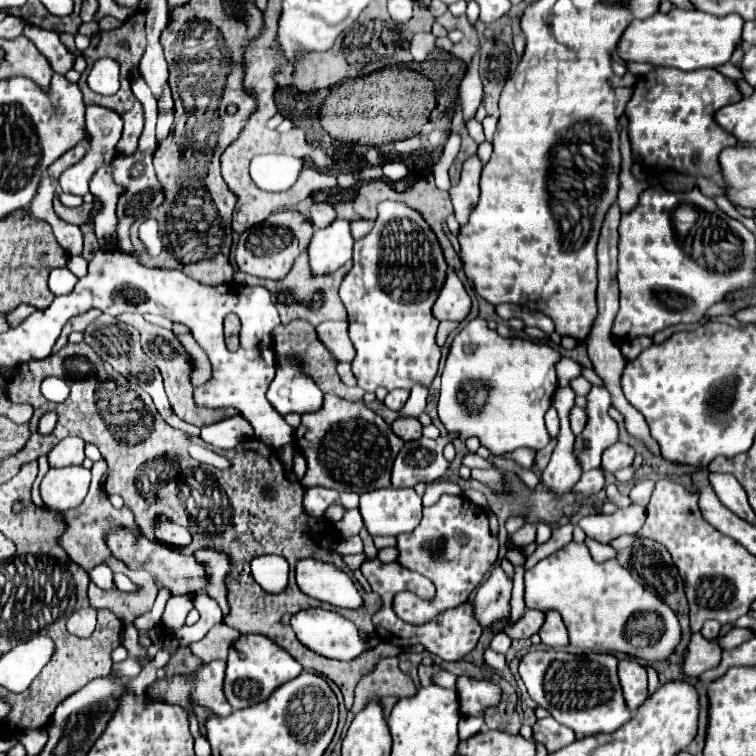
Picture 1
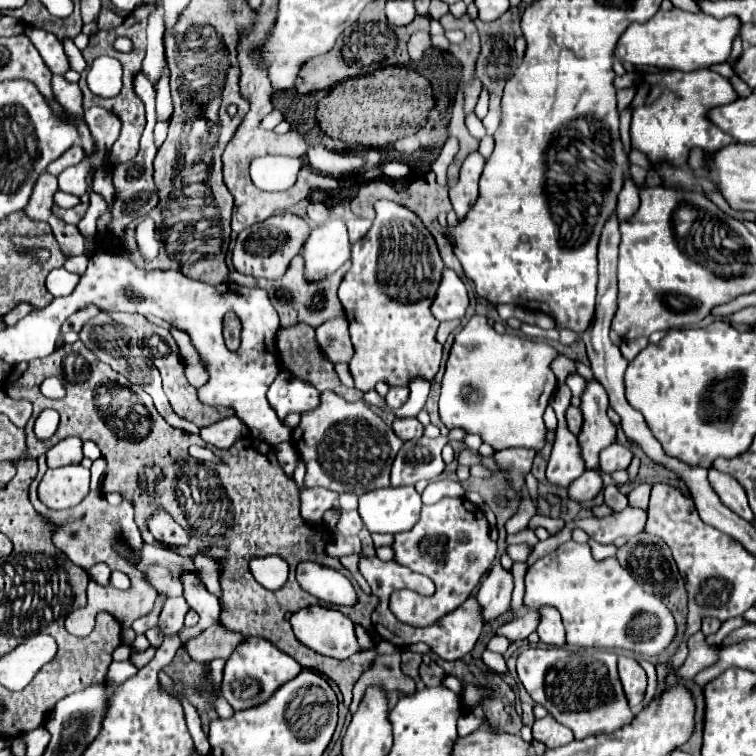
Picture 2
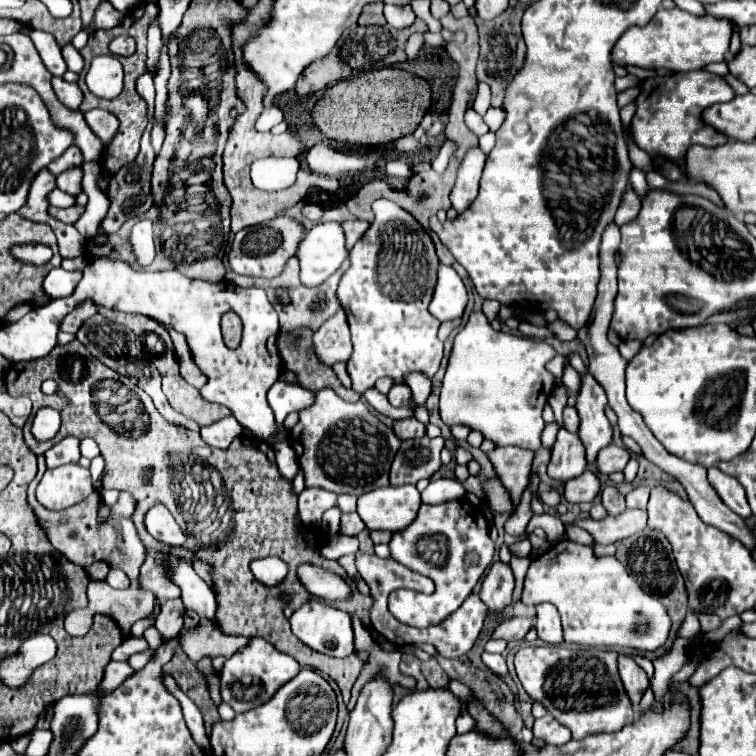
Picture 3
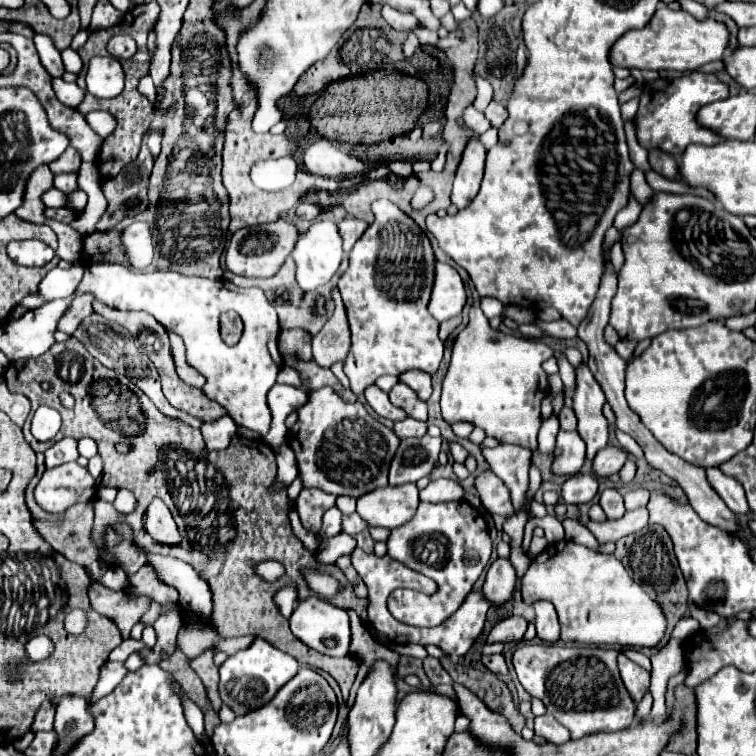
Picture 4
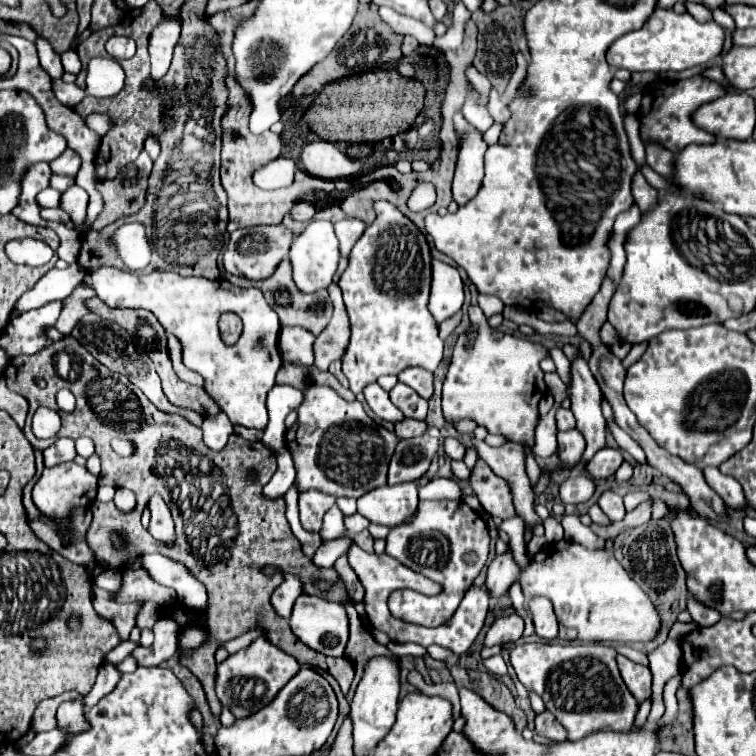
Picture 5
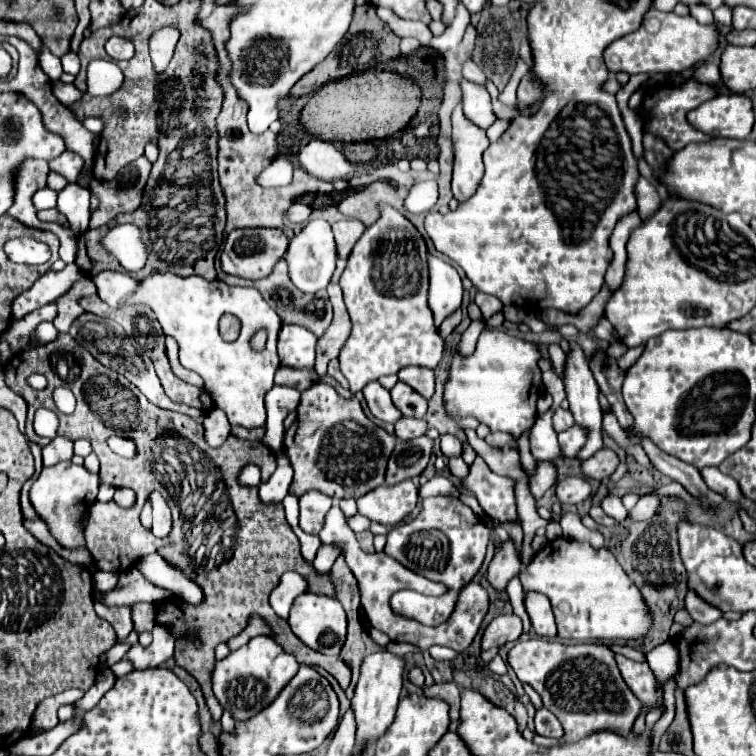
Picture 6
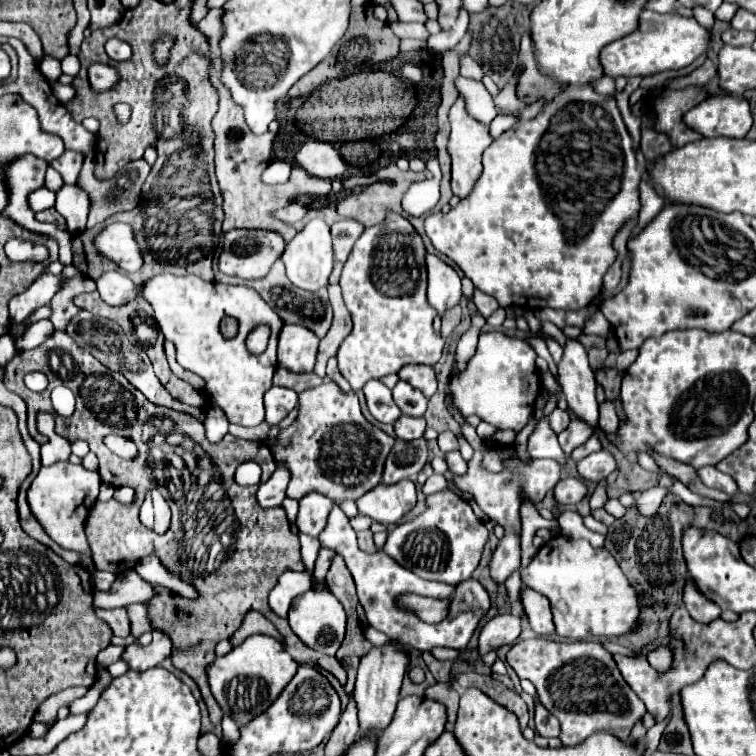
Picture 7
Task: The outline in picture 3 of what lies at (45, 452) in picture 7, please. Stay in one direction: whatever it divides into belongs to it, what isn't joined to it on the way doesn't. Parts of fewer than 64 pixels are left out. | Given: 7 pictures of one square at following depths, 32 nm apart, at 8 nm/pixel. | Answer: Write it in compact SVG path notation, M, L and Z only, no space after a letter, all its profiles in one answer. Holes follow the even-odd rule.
M74 436L62 438L58 444L54 444L46 452L46 464L48 468L56 468L68 462L78 462L80 460L80 440Z

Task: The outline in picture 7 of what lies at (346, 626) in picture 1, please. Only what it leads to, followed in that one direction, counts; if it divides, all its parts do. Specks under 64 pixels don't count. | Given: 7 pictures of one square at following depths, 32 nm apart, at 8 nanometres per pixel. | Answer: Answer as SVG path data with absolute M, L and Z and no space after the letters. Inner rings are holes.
M308 590L304 594L300 594L298 598L294 598L290 612L288 612L288 622L292 632L312 650L318 650L322 654L334 656L344 640L344 632L346 632L346 612L342 608L342 604L326 590L316 592L316 590Z

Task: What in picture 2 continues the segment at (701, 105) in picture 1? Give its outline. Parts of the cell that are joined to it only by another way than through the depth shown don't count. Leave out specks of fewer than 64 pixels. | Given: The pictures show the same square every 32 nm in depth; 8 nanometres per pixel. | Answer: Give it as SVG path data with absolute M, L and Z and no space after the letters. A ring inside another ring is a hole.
M704 68L694 72L662 70L646 74L640 80L642 82L636 86L636 96L630 102L630 138L632 148L646 154L652 166L670 164L676 168L688 168L688 156L692 148L700 148L704 158L710 160L720 148L734 142L730 134L722 132L708 120L708 112L712 108L734 102L738 98L728 78Z

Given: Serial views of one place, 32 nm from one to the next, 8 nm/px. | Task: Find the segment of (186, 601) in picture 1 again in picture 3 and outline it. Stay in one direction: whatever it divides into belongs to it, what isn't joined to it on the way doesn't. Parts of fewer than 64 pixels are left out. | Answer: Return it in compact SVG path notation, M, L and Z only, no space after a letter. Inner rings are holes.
M180 598L166 600L162 604L158 620L156 620L156 628L160 630L164 640L174 638L174 636L180 634L182 624L184 624L184 612L186 612L186 608L184 608L184 602Z

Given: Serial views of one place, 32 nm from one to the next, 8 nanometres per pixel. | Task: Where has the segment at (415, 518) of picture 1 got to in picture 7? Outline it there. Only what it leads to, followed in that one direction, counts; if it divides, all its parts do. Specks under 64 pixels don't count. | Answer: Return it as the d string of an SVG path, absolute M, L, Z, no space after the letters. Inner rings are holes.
M400 480L392 486L380 484L356 500L358 512L380 524L398 524L404 514L416 506L416 486L412 480Z

